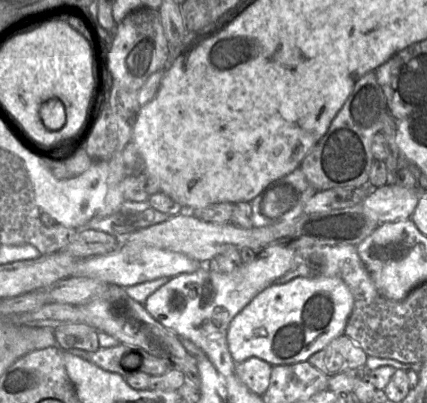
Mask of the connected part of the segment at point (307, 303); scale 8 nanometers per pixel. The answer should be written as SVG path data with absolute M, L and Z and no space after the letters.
M294 278L260 292L231 321L227 331L230 354L236 363L257 357L270 365L307 361L333 339L343 335L353 308L353 296L339 278Z

